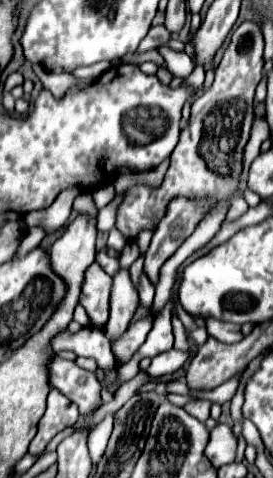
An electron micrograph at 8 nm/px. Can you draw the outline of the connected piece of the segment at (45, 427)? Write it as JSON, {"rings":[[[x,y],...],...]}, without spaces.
{"rings":[[[52,389],[48,395],[46,413],[42,415],[42,419],[38,423],[38,433],[32,439],[28,453],[42,455],[42,451],[46,449],[50,439],[56,433],[60,433],[62,429],[72,427],[76,421],[78,421],[78,407],[70,399],[66,399],[62,393]]]}

